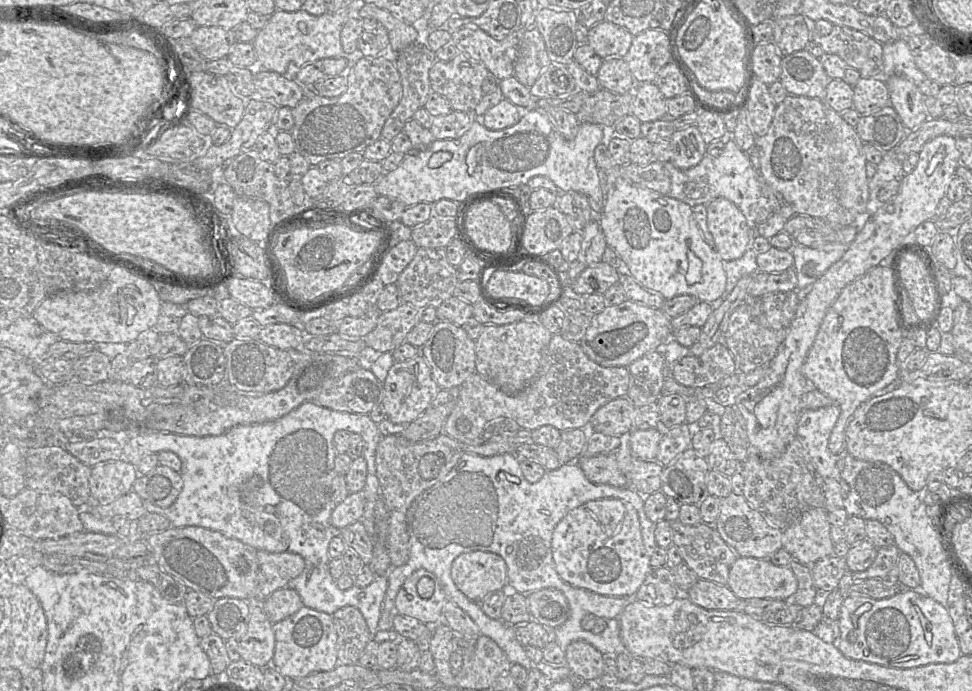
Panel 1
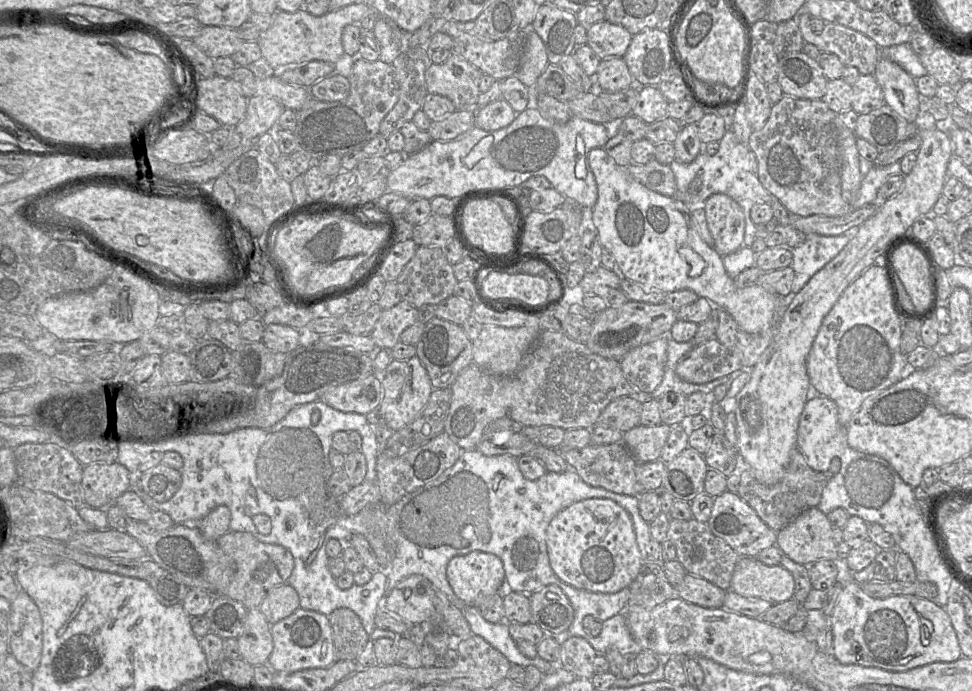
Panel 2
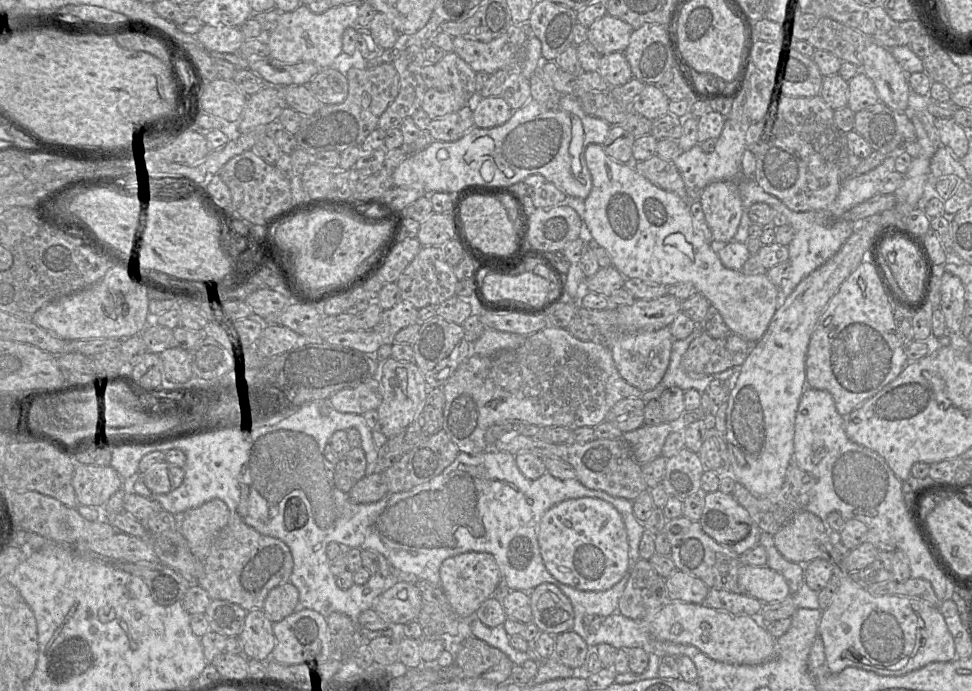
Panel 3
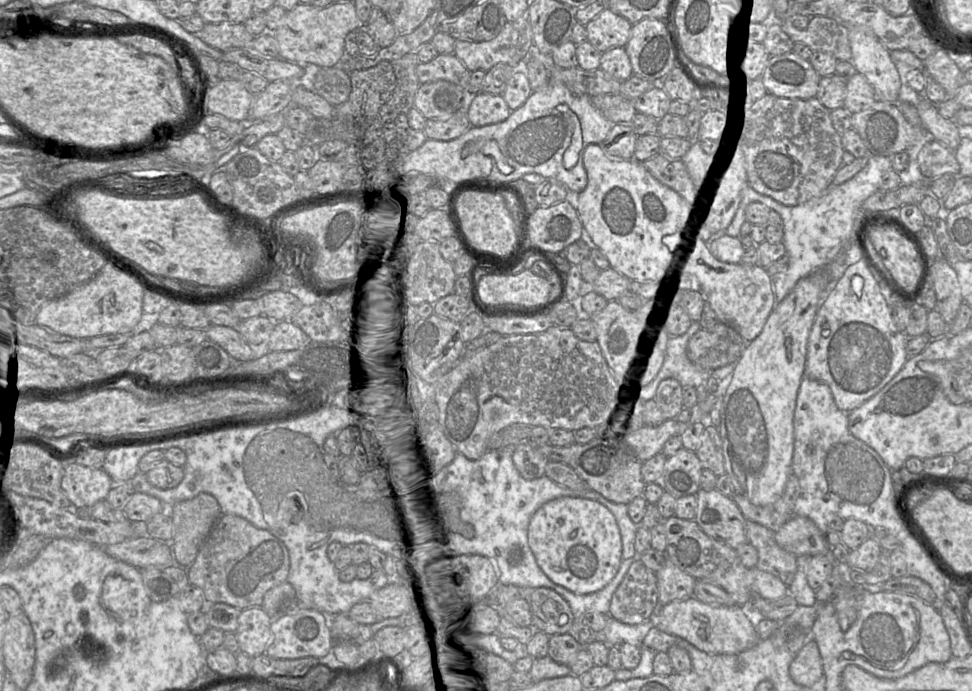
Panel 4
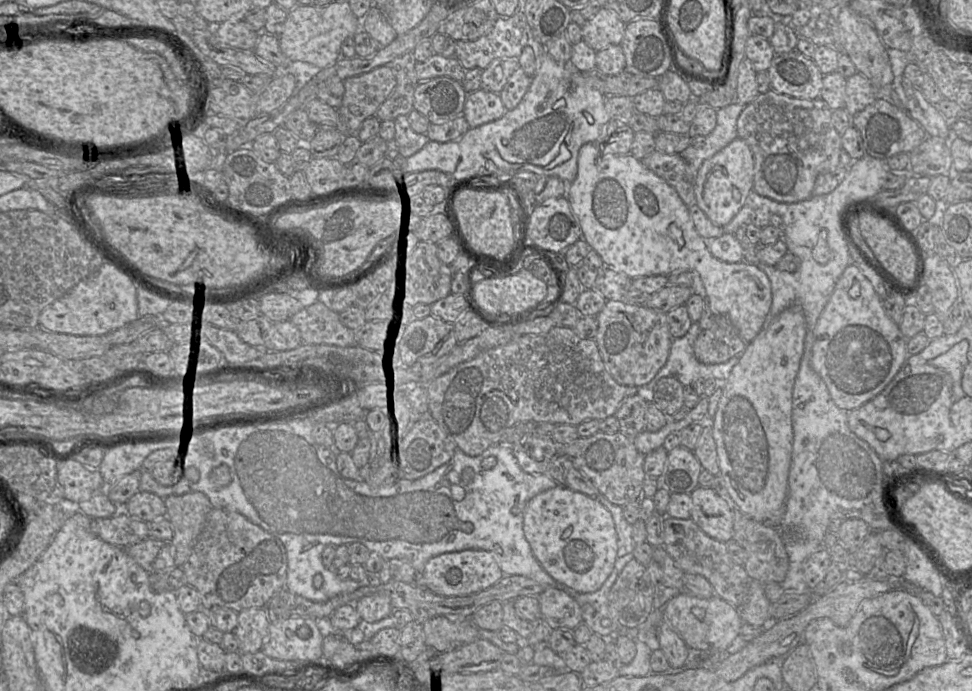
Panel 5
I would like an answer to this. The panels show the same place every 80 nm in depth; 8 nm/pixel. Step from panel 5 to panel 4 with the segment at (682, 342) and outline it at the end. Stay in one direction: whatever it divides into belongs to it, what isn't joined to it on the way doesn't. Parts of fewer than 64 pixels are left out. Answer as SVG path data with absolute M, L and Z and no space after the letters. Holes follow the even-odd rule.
M692 321L690 328L683 336L673 338L668 354L668 361L665 364L659 379L653 386L641 390L640 392L640 397L642 397L646 403L657 401L660 385L662 381L668 378L677 380L682 387L697 388L701 384L706 383L709 378L721 380L729 374L732 375L736 363L731 363L714 370L706 370L694 365L689 360L687 356L688 343L693 335L700 329L702 329L700 324Z

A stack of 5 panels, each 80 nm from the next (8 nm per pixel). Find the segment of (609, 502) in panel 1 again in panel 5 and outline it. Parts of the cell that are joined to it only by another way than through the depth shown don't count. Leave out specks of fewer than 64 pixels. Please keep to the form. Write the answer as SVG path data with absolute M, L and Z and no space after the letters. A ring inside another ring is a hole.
M563 485L541 492L527 503L523 529L546 572L579 593L600 589L618 558L618 534L610 511L598 500Z

